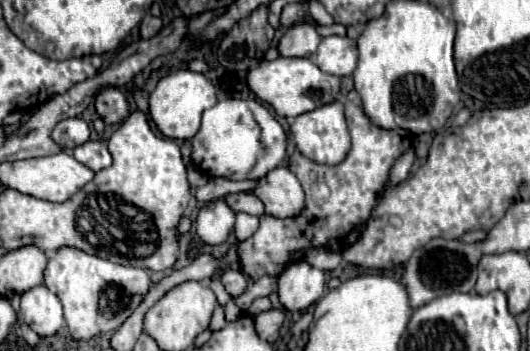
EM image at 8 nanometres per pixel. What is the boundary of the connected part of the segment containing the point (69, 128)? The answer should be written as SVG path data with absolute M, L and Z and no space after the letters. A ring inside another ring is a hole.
M63 119L61 123L57 123L57 127L51 133L53 141L57 141L57 145L61 145L61 149L75 149L77 145L83 145L85 141L91 139L91 127L79 119Z

